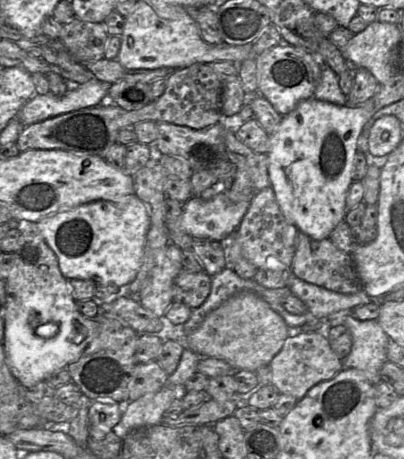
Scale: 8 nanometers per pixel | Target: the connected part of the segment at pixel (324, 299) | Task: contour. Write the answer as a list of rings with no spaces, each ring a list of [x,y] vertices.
[[[292,271],[286,287],[306,306],[304,314],[295,315],[287,312],[281,304],[270,305],[284,319],[290,329],[326,318],[343,310],[353,312],[360,305],[377,303],[377,298],[369,296],[363,289],[353,294],[337,293],[305,282],[294,276]]]

